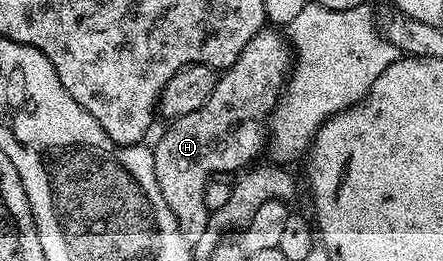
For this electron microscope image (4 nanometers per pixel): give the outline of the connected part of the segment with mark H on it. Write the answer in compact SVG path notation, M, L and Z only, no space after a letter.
M263 26L261 31L256 33L256 37L252 37L252 41L248 41L248 45L244 45L244 53L240 53L240 57L236 57L236 61L230 67L225 68L221 72L216 89L212 89L212 97L208 97L208 101L204 101L204 105L200 105L200 109L196 109L196 113L188 113L188 117L180 117L173 120L169 124L170 127L158 139L158 144L153 144L154 164L156 165L156 181L160 181L160 193L164 193L164 201L168 201L168 209L172 209L172 213L176 217L178 227L187 237L197 237L204 233L206 223L209 221L211 212L207 210L205 205L205 187L215 177L229 176L229 171L241 172L243 169L249 168L255 162L257 157L268 143L268 117L274 114L274 106L278 104L280 96L283 94L284 88L288 82L288 76L292 70L292 48L283 32L275 29L273 26Z

